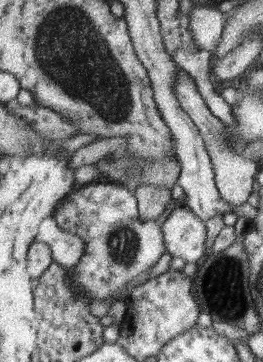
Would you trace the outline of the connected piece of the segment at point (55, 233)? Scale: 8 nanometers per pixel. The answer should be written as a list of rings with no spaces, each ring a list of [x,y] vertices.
[[[53,217],[40,223],[35,240],[49,244],[53,262],[65,270],[76,267],[85,253],[85,242],[75,234],[62,230]]]

